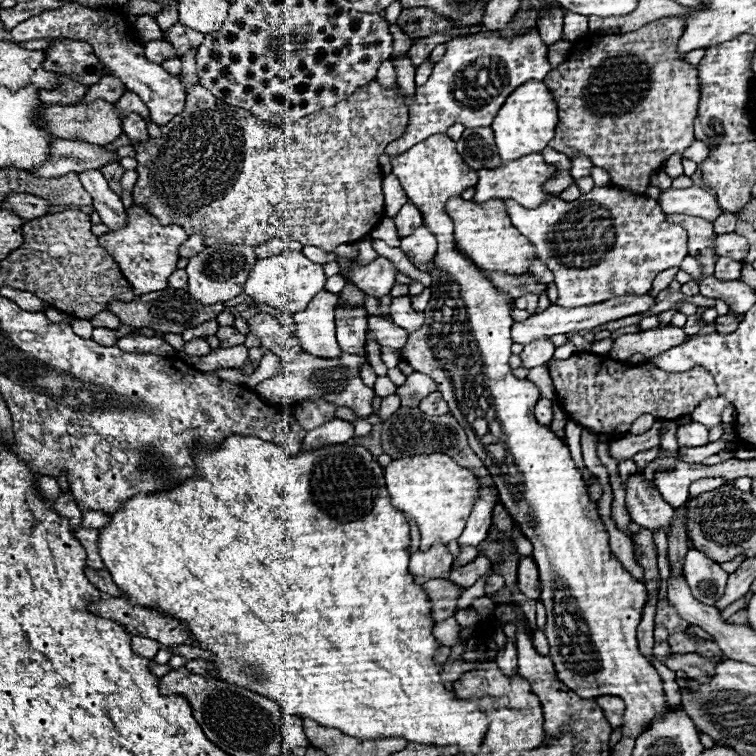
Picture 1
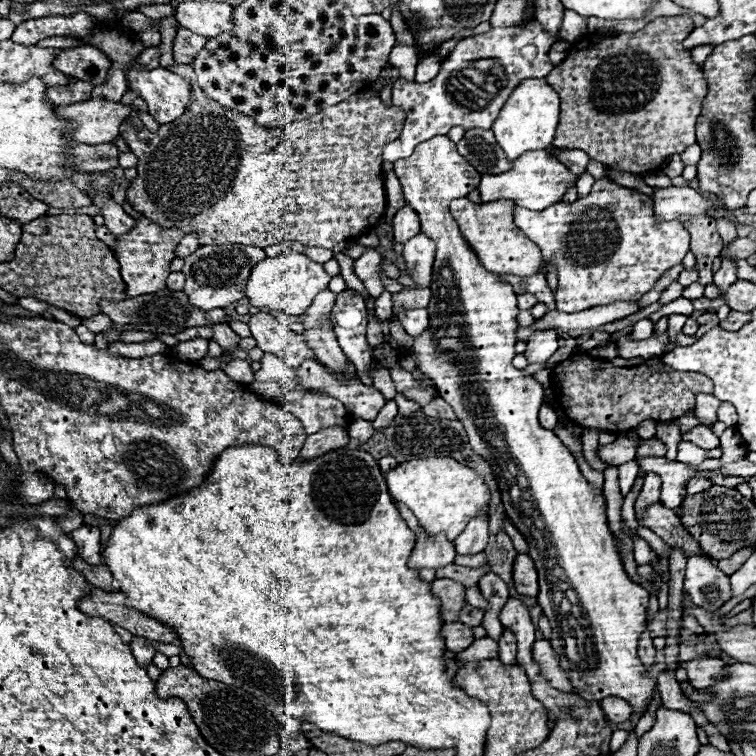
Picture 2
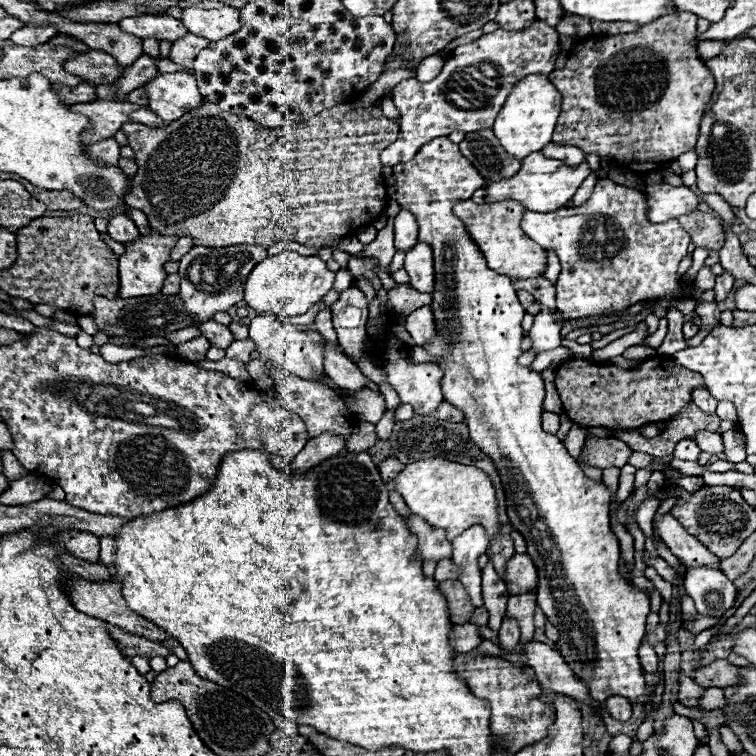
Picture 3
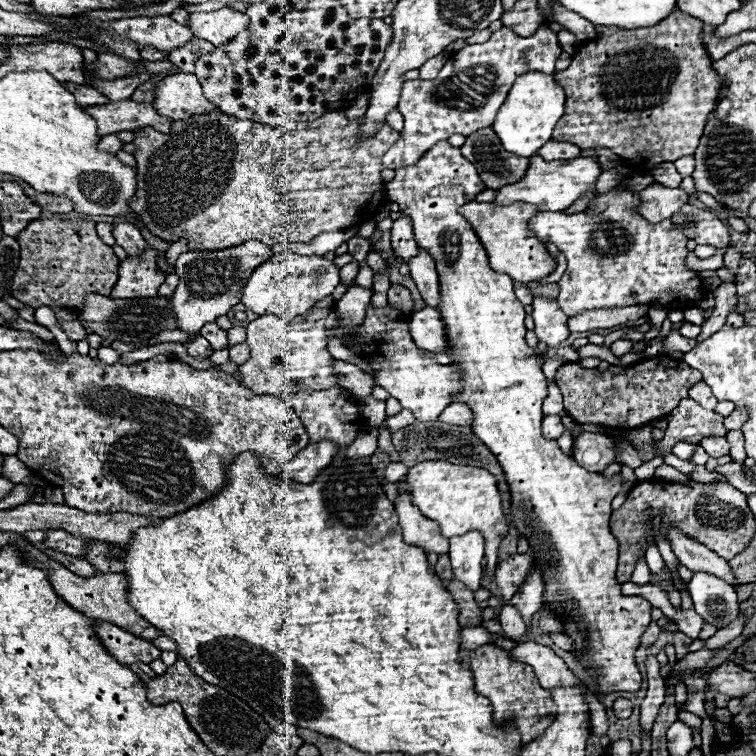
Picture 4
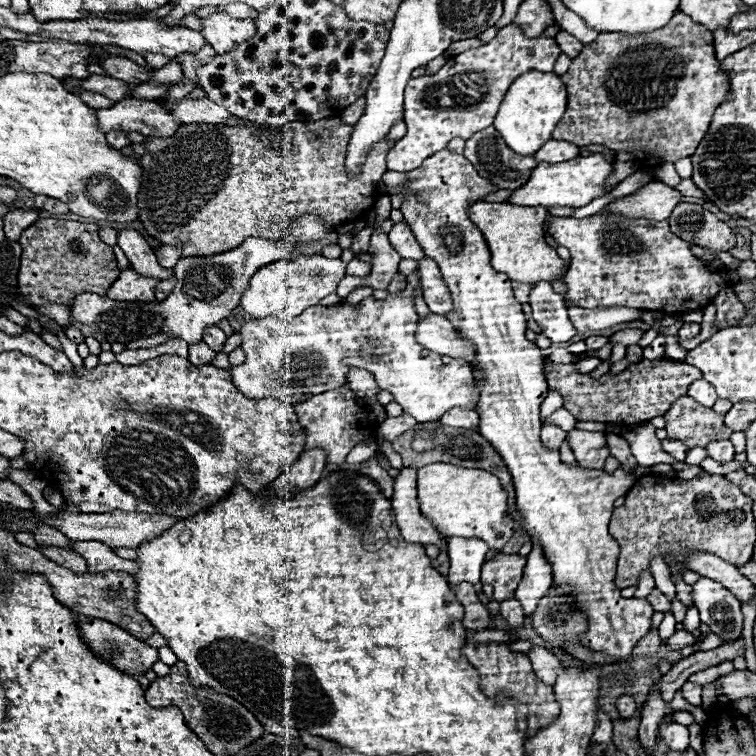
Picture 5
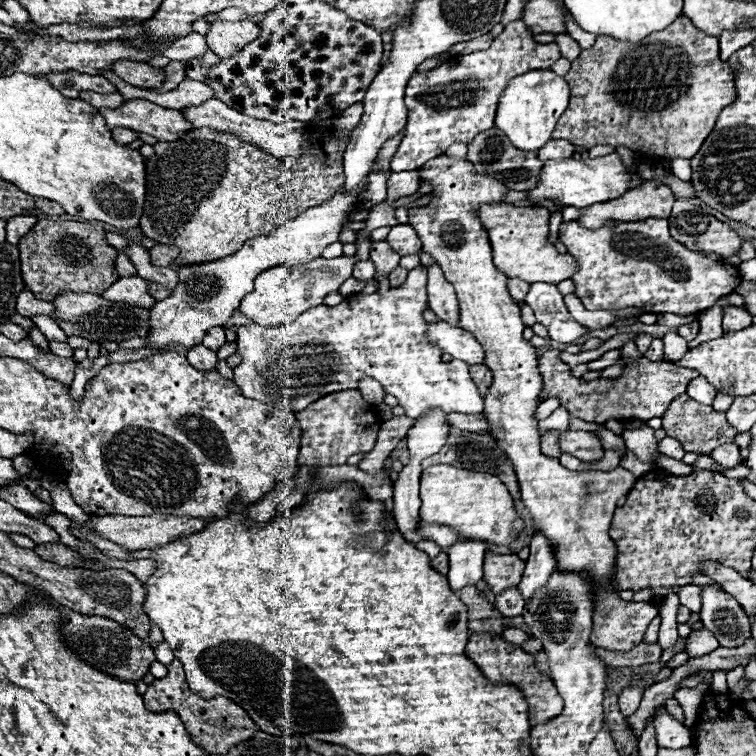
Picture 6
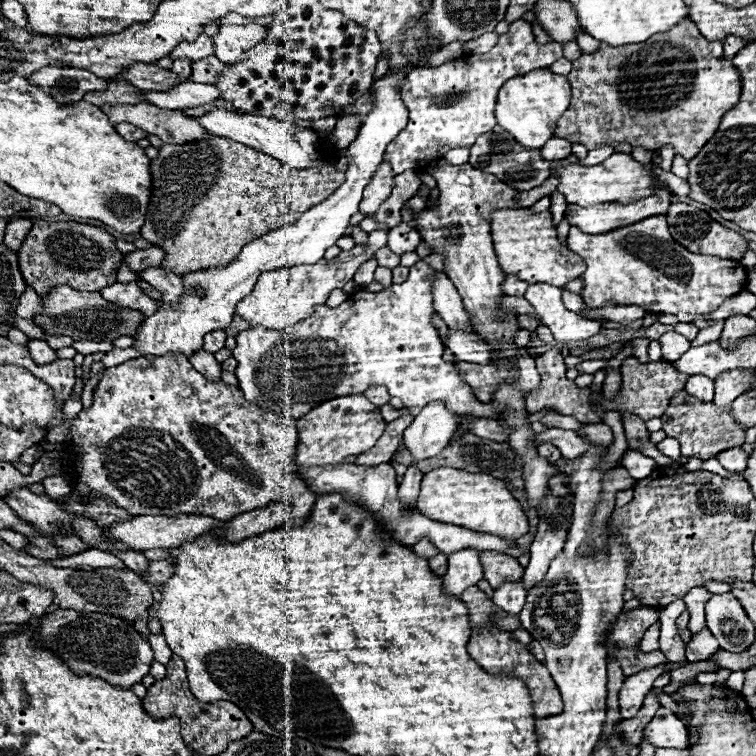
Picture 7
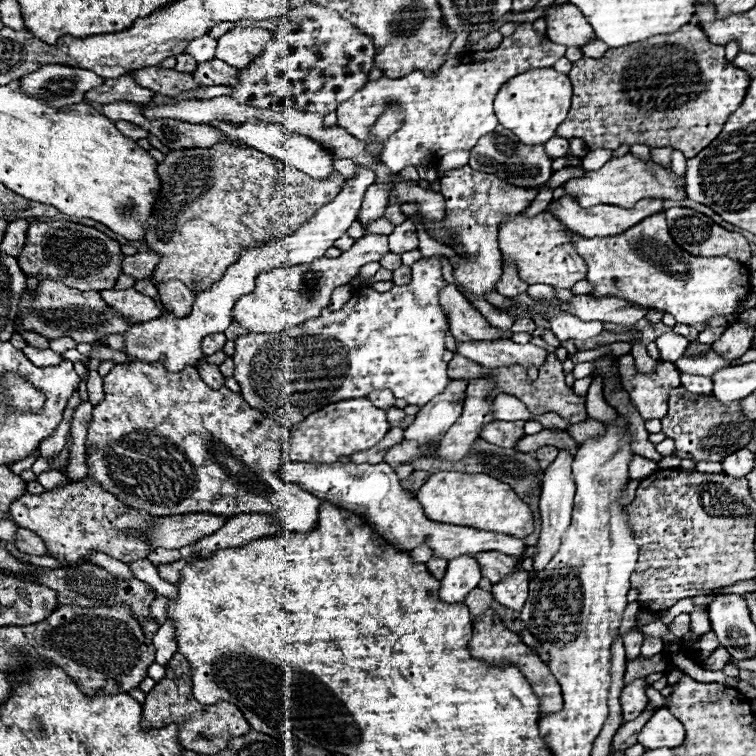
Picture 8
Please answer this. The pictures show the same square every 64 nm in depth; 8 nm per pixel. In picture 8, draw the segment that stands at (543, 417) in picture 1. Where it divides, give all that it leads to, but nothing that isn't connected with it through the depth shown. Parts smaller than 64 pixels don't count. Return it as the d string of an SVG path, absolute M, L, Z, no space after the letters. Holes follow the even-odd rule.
M544 446L544 448L536 450L536 458L542 460L544 464L552 464L556 460L556 456L558 456L558 448L554 448L554 446Z

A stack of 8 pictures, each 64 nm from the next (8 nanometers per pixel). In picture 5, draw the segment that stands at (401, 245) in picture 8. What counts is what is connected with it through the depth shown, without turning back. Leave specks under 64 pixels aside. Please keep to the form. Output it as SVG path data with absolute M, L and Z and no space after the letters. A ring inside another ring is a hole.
M396 222L388 234L390 246L402 256L402 258L412 258L412 260L420 260L425 254L420 248L420 244L416 242L410 226L406 222Z

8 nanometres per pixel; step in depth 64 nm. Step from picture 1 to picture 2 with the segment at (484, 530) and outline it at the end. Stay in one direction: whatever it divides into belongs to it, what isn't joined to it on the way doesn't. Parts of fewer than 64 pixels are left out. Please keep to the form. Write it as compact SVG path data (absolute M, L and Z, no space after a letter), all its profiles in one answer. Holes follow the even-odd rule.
M474 516L464 532L454 540L456 552L462 556L484 552L488 544L488 518L486 516Z

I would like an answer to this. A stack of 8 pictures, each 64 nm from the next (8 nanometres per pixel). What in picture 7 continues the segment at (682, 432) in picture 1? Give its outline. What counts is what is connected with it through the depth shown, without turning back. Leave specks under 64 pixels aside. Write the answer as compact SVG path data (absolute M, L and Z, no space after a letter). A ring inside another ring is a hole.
M728 448L726 452L716 454L716 460L730 472L738 472L738 470L746 470L748 464L748 454L742 448Z

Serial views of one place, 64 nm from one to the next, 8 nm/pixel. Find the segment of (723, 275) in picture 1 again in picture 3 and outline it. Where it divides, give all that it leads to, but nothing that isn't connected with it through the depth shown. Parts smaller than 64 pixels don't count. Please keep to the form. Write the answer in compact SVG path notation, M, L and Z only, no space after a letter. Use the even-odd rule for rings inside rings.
M724 270L720 276L716 276L716 286L714 286L714 292L716 292L716 300L720 302L720 300L724 300L730 292L732 292L732 288L734 288L734 276L728 272L728 270Z

